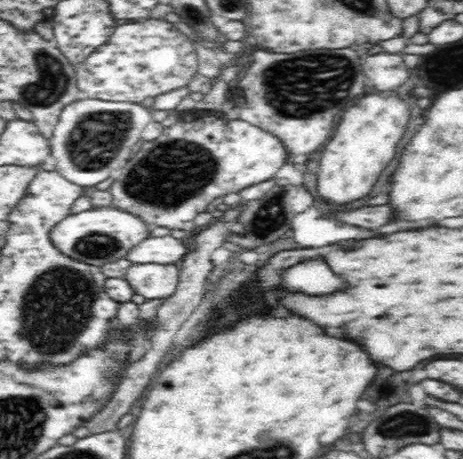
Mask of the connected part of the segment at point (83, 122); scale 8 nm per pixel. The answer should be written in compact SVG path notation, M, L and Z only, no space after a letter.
M190 85L182 86L182 88L176 88L176 90L167 92L154 97L154 105L152 108L144 106L141 102L136 103L125 103L125 102L114 102L114 101L101 101L93 98L79 98L63 109L63 112L58 114L58 120L53 128L54 134L49 140L49 147L51 155L56 159L54 170L58 171L66 180L77 184L78 186L94 186L98 182L104 180L104 176L108 174L102 174L100 170L102 168L108 168L106 164L112 162L122 150L124 150L124 144L130 140L130 136L134 136L134 132L143 132L143 128L146 127L152 120L153 111L176 110L180 102L185 96L189 96L191 93Z

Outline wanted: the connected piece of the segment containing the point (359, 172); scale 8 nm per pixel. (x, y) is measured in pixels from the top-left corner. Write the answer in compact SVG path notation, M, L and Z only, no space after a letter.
M370 92L360 96L354 106L346 108L342 122L332 132L330 142L322 150L318 168L318 194L328 202L346 204L368 194L378 174L394 158L396 144L410 122L410 106L402 98Z

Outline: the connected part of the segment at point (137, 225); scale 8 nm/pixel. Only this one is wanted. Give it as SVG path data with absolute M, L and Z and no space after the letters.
M114 206L110 208L92 208L80 214L70 214L56 228L51 230L52 242L70 258L97 267L108 262L116 262L120 258L127 258L127 254L137 244L150 238L150 224L131 212L120 210Z

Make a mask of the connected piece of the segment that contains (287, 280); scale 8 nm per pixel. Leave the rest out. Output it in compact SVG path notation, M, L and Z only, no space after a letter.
M302 260L282 272L282 286L288 292L302 292L308 296L328 296L340 292L348 286L346 280L338 280L338 276L330 270L330 266L322 260Z

